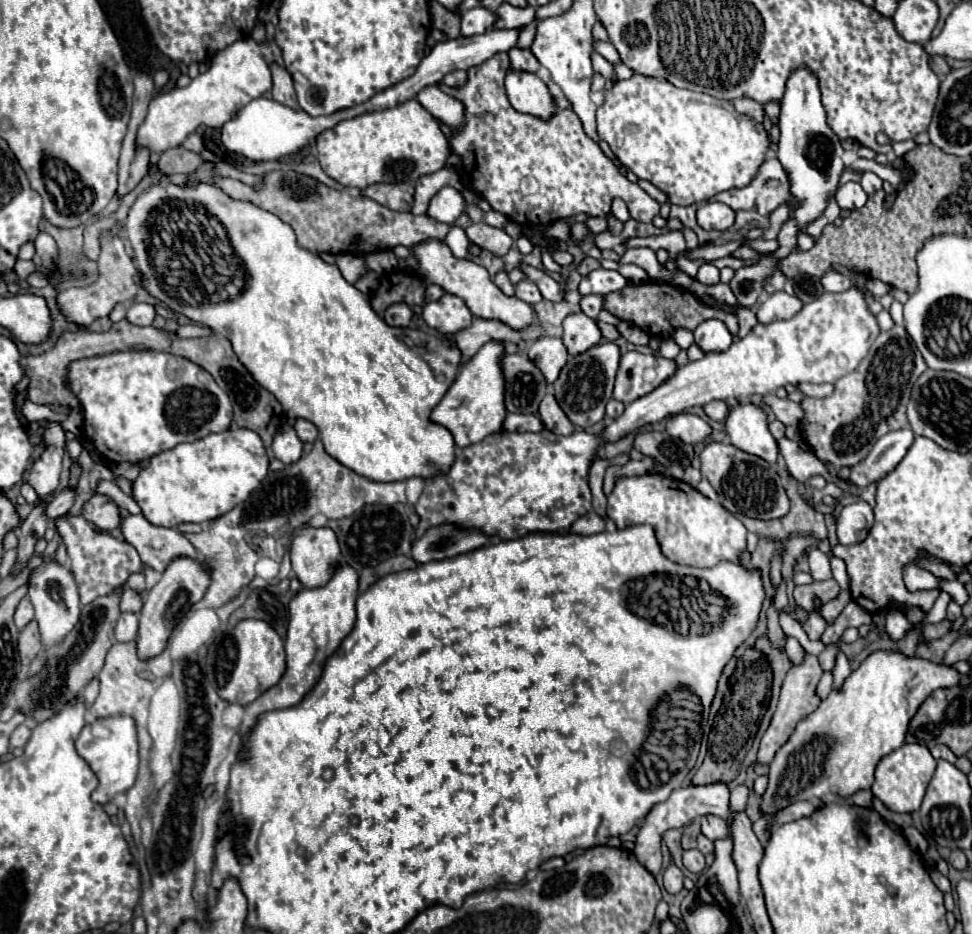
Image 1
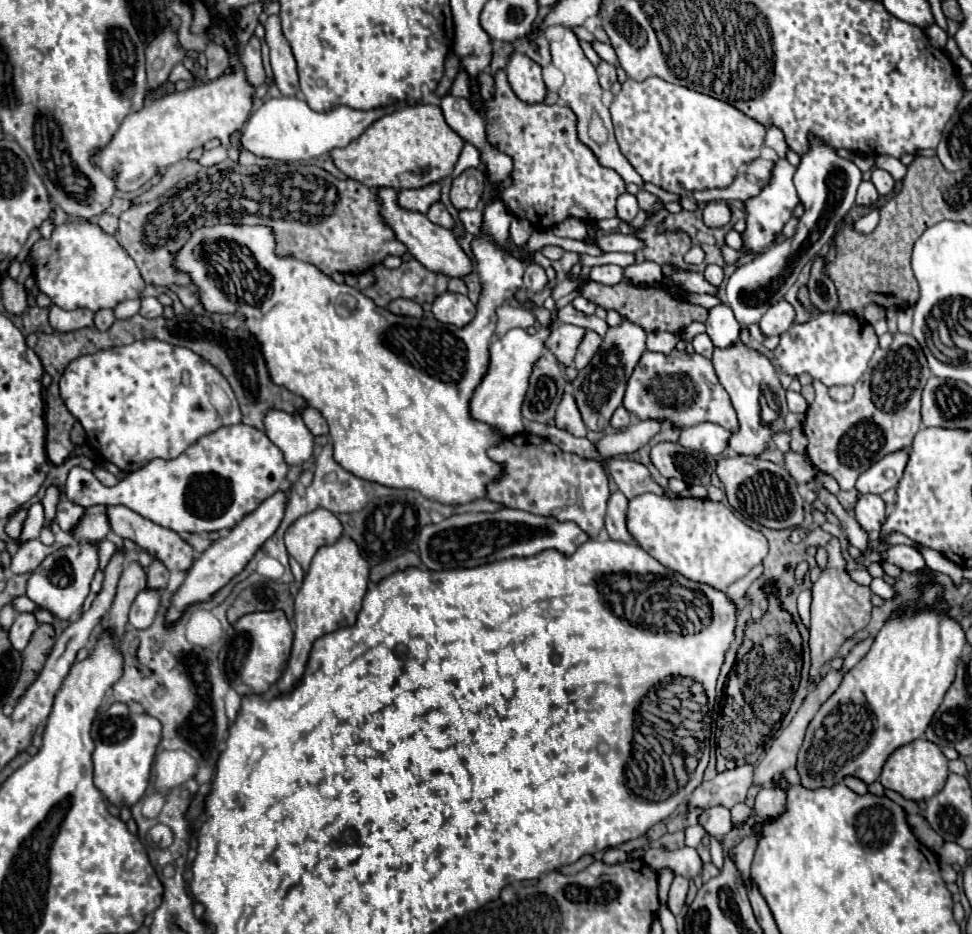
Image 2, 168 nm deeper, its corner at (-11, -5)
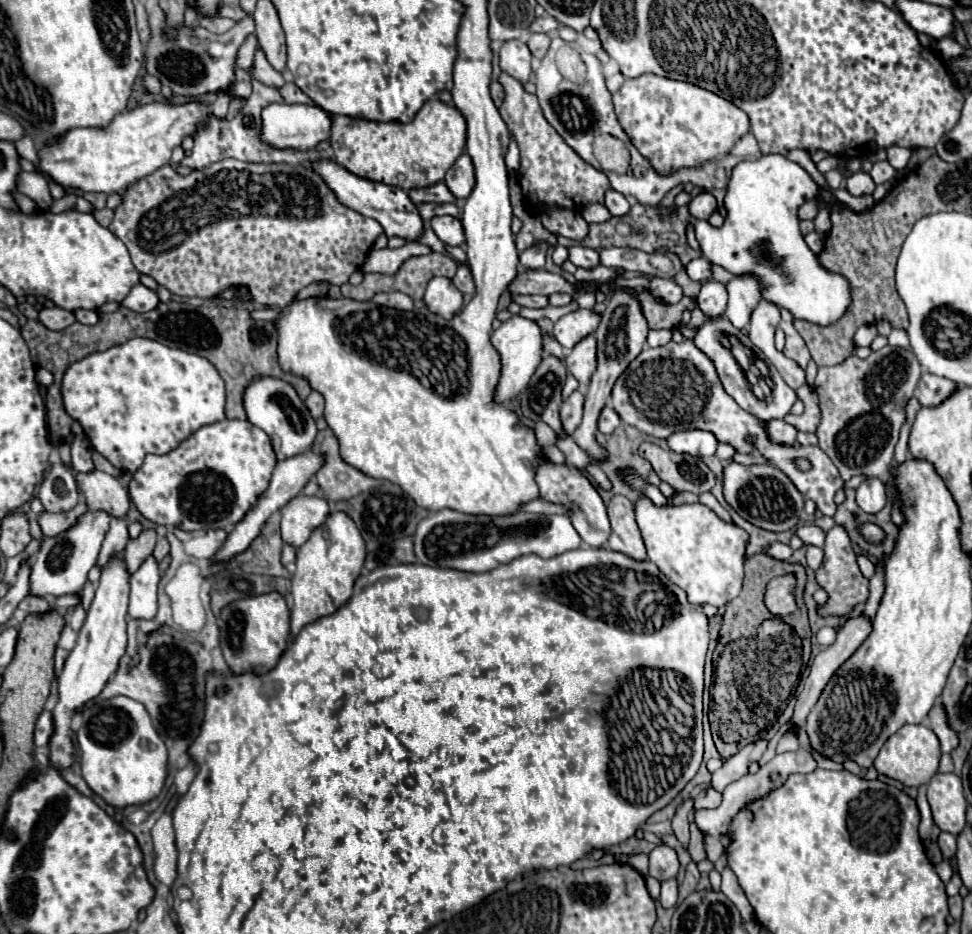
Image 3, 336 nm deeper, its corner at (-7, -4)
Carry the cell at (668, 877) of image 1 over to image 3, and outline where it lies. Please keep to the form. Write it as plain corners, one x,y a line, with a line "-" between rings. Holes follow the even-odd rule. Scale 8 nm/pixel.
676,879
664,881
662,891
660,891
660,905
668,909
668,907
674,907
676,901
678,901
678,881

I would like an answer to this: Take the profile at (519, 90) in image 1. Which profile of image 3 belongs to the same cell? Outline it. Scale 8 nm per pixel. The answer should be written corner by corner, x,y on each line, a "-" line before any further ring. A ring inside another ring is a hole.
520,39
514,41
504,41
500,47
500,67
502,71
506,71
508,75
512,75
518,81
528,81
530,79
530,49
526,47
526,43
522,43

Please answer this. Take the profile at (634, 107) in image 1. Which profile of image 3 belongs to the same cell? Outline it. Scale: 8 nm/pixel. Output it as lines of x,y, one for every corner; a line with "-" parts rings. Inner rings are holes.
652,73
626,79
614,93
614,109
624,131
658,173
694,167
730,153
734,143
750,131
748,115
720,95
686,81
672,81

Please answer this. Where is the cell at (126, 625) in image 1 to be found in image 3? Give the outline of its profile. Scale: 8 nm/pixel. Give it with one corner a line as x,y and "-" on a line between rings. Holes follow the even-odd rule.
146,557
146,561
132,573
132,591
130,591
130,607
128,615
134,619
152,619
156,615
156,591
158,591
160,571
158,561
154,557

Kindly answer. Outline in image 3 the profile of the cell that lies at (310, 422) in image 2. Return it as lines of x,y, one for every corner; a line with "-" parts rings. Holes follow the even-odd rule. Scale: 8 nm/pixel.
312,391
312,393
306,397
304,403
306,403
306,407
310,409
310,413
312,413
314,419
322,417
322,413
324,413
324,397
322,397
318,391

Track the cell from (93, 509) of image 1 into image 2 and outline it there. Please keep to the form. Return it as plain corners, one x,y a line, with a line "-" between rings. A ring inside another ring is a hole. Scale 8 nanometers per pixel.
92,506
74,530
78,542
100,542
110,532
110,520
106,518
106,506

